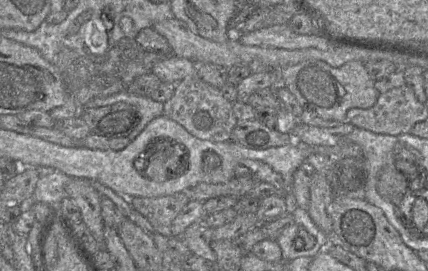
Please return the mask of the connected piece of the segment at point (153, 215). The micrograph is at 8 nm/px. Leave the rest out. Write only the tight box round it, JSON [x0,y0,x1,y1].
[130,192,190,237]

